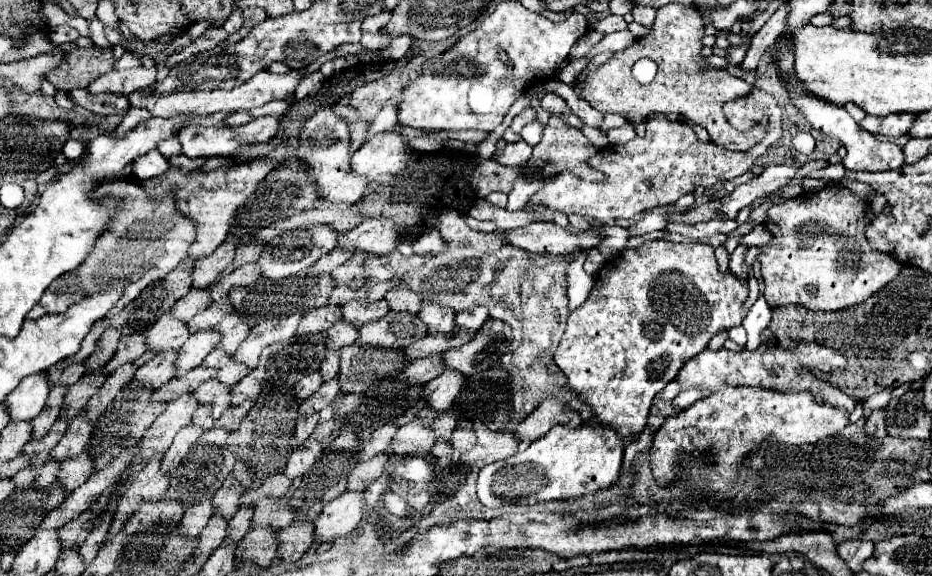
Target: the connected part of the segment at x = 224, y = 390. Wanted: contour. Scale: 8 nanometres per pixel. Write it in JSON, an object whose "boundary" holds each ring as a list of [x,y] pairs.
{"boundary":[[[209,379],[201,383],[193,393],[199,403],[213,403],[213,419],[221,417],[225,407],[231,405],[231,387],[219,383],[217,379]]]}

